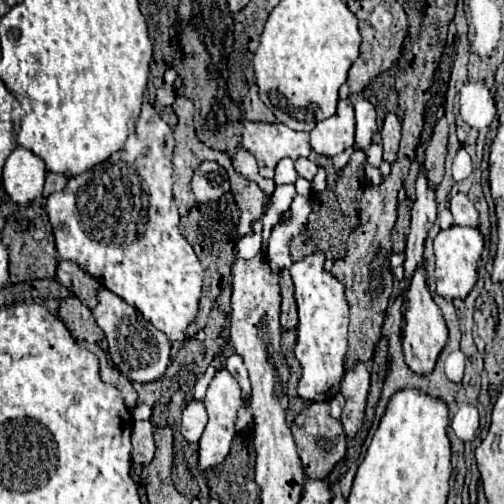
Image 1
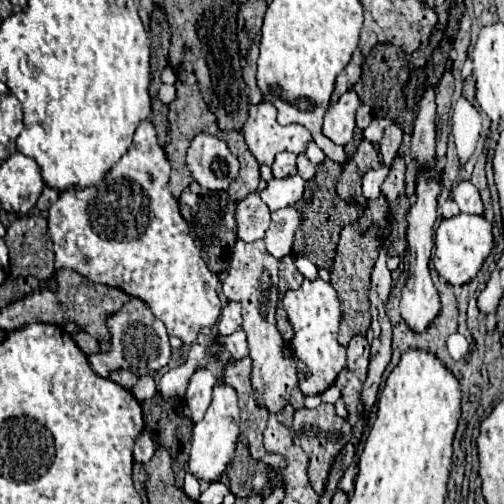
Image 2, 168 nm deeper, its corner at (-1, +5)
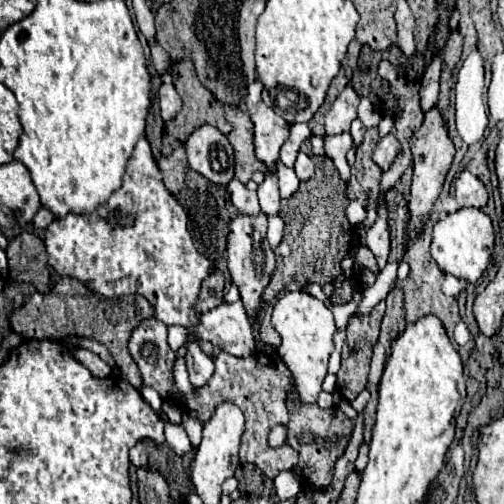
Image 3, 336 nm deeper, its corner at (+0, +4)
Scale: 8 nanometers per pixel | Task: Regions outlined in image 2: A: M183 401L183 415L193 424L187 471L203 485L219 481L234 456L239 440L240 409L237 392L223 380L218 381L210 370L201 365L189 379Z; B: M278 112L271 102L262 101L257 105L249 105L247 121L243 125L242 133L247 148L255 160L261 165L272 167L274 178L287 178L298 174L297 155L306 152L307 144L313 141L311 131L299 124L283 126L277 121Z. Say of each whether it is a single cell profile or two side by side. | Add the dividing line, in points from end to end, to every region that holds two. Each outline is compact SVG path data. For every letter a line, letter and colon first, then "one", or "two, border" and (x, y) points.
A: two, border (218, 381), (212, 387), (211, 400), (204, 415), (193, 424)
B: two, border (296, 155), (290, 151), (281, 151), (274, 158), (272, 166)

